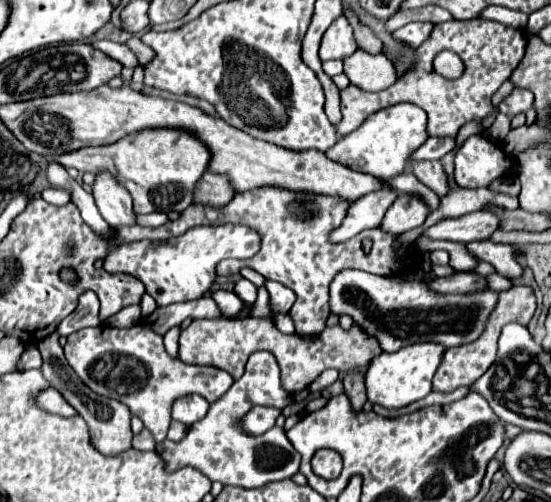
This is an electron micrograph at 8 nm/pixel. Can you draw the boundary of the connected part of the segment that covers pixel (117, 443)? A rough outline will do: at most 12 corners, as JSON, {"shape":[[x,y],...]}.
{"shape":[[58,333],[40,341],[46,381],[86,421],[108,457],[130,449],[130,411],[90,391]]}

